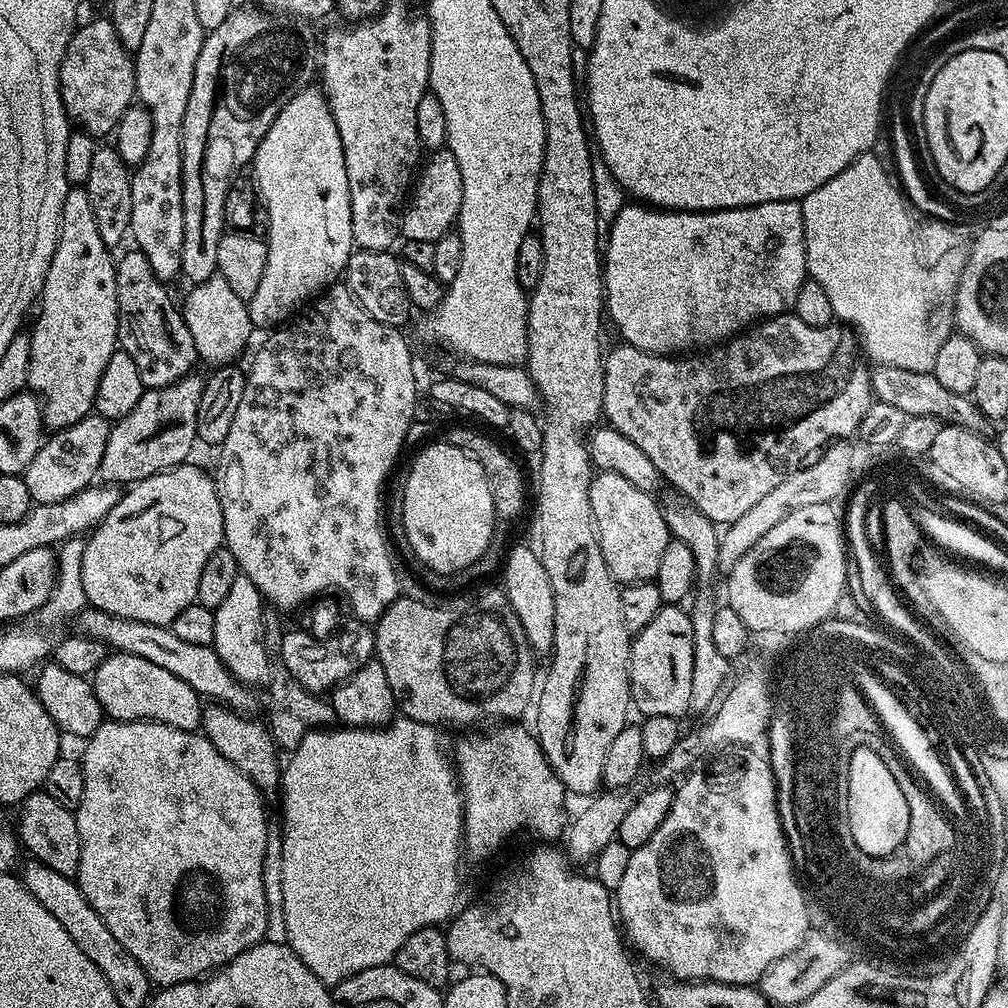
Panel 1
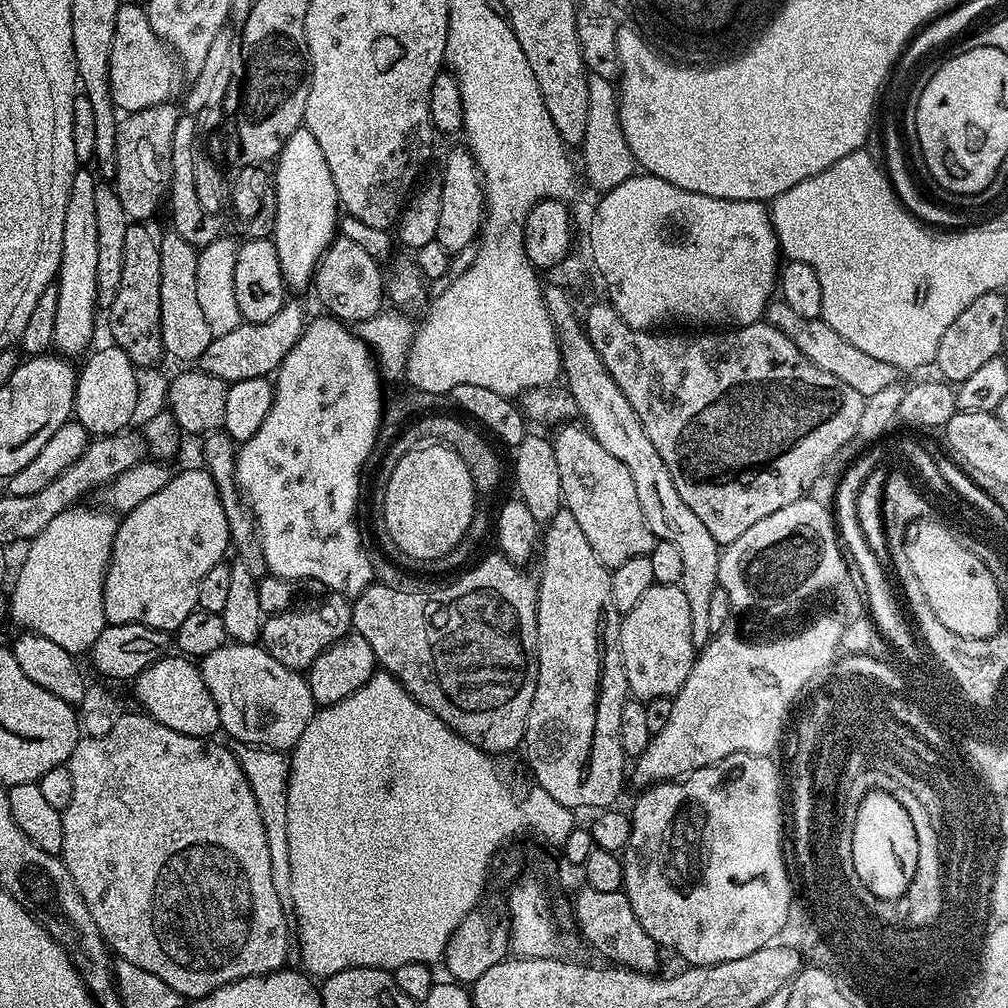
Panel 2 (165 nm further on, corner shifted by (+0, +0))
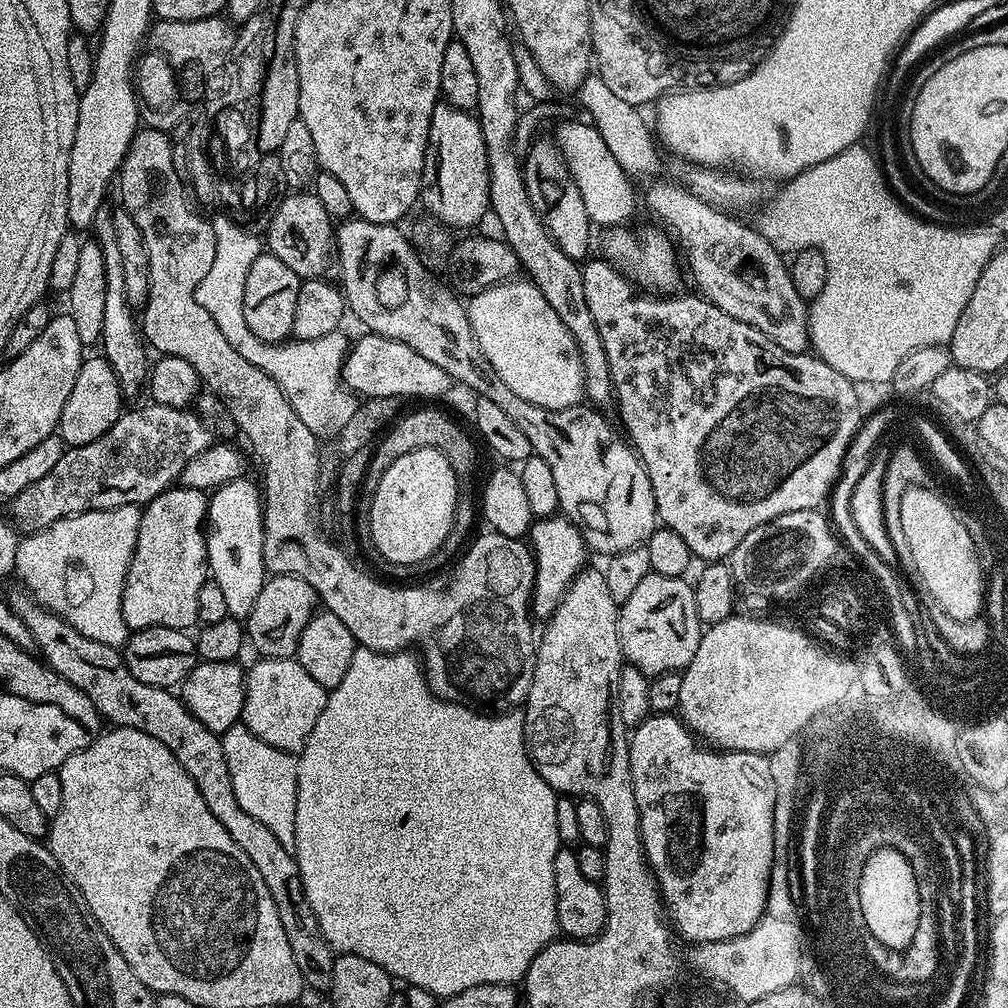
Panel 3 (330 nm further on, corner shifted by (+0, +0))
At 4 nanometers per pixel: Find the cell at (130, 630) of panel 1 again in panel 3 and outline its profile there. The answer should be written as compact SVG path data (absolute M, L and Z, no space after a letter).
M257 659L257 664L247 669L246 695L244 698L243 727L248 728L262 742L289 754L304 751L306 742L314 730L314 722L322 714L328 700L328 692L306 674L295 659Z

